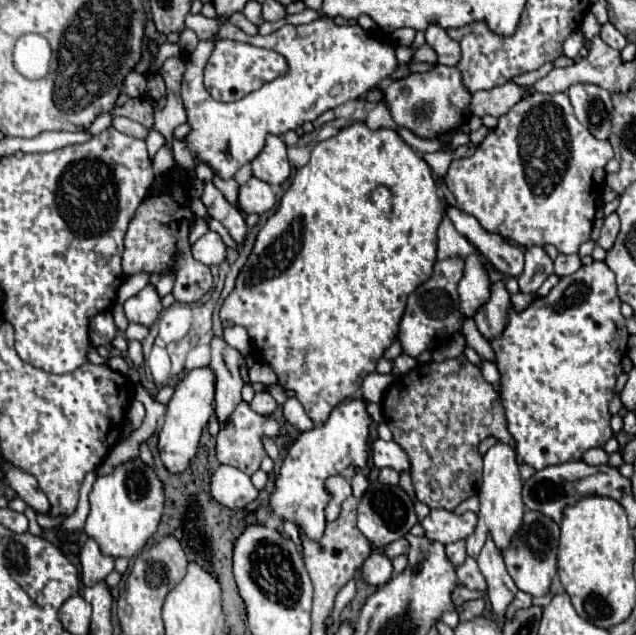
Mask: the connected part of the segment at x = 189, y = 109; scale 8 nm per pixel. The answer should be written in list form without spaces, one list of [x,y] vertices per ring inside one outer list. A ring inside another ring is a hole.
[[[320,16],[320,18],[316,18],[314,22],[310,22],[310,24],[302,24],[302,26],[292,26],[292,24],[286,24],[286,26],[282,26],[280,30],[276,30],[276,32],[272,32],[272,34],[268,34],[268,36],[260,36],[260,34],[256,34],[256,36],[248,36],[248,34],[244,34],[240,28],[232,26],[232,24],[226,20],[226,22],[222,22],[222,26],[220,26],[220,30],[218,30],[216,40],[200,40],[200,42],[198,42],[198,46],[196,46],[196,50],[194,50],[192,54],[186,54],[186,56],[184,56],[186,72],[184,72],[184,78],[182,78],[180,98],[182,98],[184,110],[186,110],[186,114],[188,114],[190,132],[188,132],[182,140],[186,142],[186,146],[188,146],[190,154],[194,156],[194,162],[196,162],[196,164],[208,164],[208,166],[212,168],[212,172],[214,172],[214,174],[218,174],[218,176],[220,176],[220,178],[224,178],[224,180],[230,180],[230,178],[232,178],[232,176],[234,176],[234,174],[236,174],[236,172],[238,172],[244,164],[252,162],[252,160],[260,154],[260,150],[262,150],[264,140],[266,140],[266,136],[268,136],[268,134],[278,134],[278,136],[282,136],[282,134],[284,134],[284,132],[288,132],[288,130],[296,130],[296,128],[298,128],[298,126],[302,126],[304,122],[312,122],[312,120],[316,120],[322,112],[326,112],[326,110],[330,110],[330,108],[336,108],[336,106],[340,106],[340,104],[344,104],[344,102],[348,102],[348,100],[356,100],[356,98],[360,98],[366,90],[376,88],[376,86],[378,86],[384,78],[388,78],[388,76],[394,72],[394,68],[398,66],[398,60],[396,60],[396,56],[394,56],[394,46],[380,42],[376,36],[372,36],[372,34],[370,34],[370,32],[366,32],[366,30],[362,30],[358,24],[356,24],[356,26],[336,26],[336,24],[332,22],[332,18],[326,18],[326,16]],[[224,38],[230,38],[230,40],[236,40],[236,42],[246,42],[246,44],[260,46],[260,48],[268,48],[268,50],[274,50],[274,52],[282,54],[282,56],[286,58],[286,62],[288,62],[288,72],[286,72],[284,76],[274,78],[272,82],[264,84],[260,90],[254,90],[254,92],[250,92],[248,96],[244,96],[244,98],[236,100],[236,102],[218,102],[218,100],[214,100],[214,98],[206,92],[206,88],[204,88],[204,84],[202,84],[202,72],[204,72],[204,66],[206,66],[206,62],[208,62],[208,56],[210,56],[210,54],[212,54],[212,50],[214,50],[214,42],[216,42],[216,40],[224,40]]]

